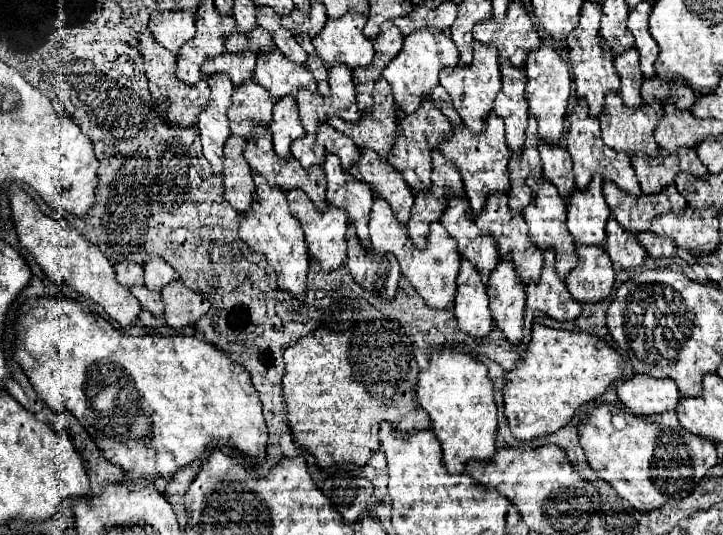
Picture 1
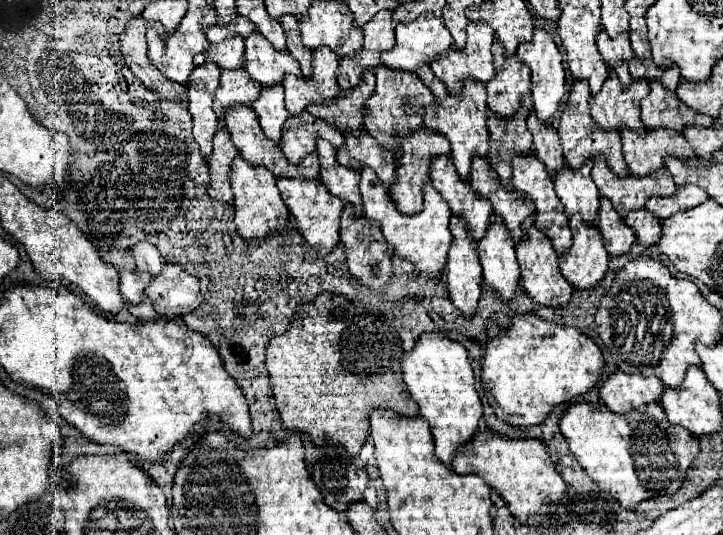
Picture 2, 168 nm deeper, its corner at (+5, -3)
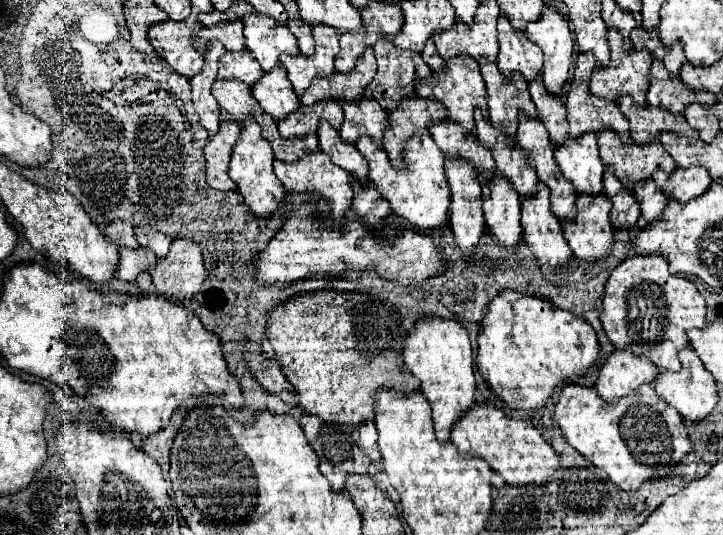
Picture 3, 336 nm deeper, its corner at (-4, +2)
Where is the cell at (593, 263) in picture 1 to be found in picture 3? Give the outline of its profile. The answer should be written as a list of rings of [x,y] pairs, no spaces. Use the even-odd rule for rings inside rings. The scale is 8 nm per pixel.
[[[578,195],[578,215],[574,221],[564,221],[564,237],[576,259],[594,263],[612,251],[614,229],[608,213],[612,203],[606,195]]]

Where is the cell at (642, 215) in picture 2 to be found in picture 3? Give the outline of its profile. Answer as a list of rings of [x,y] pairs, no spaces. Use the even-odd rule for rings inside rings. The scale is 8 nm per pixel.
[[[652,179],[638,183],[636,189],[634,189],[634,197],[636,197],[636,201],[642,209],[642,215],[646,217],[648,223],[652,223],[668,205],[666,195],[656,187],[656,183]]]

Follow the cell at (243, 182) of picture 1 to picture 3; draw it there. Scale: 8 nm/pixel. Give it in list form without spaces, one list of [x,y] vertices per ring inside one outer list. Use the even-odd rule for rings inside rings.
[[[222,121],[220,131],[204,147],[206,179],[212,189],[236,191],[236,183],[228,177],[228,161],[238,137],[240,125],[236,121]]]

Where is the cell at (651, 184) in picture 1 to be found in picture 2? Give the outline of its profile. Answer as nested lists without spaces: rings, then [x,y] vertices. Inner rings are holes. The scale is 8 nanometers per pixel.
[[[627,126],[621,130],[625,162],[637,176],[663,168],[663,158],[669,154],[677,158],[691,158],[695,154],[685,136],[671,128],[661,126],[657,130],[647,130],[645,134],[635,134]]]

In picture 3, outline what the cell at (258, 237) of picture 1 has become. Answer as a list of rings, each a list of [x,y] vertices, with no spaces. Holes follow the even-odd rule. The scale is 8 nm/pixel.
[[[248,119],[242,133],[240,133],[240,139],[238,139],[238,143],[232,151],[232,161],[230,161],[228,175],[230,175],[232,181],[236,181],[238,191],[244,197],[244,203],[250,207],[250,211],[256,217],[272,217],[272,213],[278,209],[278,205],[286,197],[284,185],[274,177],[272,163],[274,163],[272,145],[266,139],[262,139],[260,125],[254,119]]]

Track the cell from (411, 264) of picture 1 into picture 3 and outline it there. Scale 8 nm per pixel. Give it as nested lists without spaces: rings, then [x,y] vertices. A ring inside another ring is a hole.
[[[418,131],[406,145],[404,155],[408,157],[406,169],[394,169],[388,161],[386,151],[378,149],[370,137],[360,137],[356,143],[358,151],[368,159],[370,165],[370,181],[378,189],[378,193],[392,205],[392,211],[414,225],[418,231],[436,231],[442,229],[450,217],[450,189],[448,179],[444,177],[444,155],[438,145],[432,141],[432,135],[426,131]]]

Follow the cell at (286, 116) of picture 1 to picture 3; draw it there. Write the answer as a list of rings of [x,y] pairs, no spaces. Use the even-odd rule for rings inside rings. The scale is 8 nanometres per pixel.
[[[282,65],[272,69],[270,73],[264,73],[262,79],[252,87],[252,95],[256,97],[260,107],[268,115],[272,115],[274,121],[284,119],[300,105],[300,99],[296,97]]]

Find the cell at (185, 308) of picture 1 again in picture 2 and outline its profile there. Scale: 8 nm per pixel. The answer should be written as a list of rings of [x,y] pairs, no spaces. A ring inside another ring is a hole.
[[[167,262],[161,274],[153,276],[145,292],[151,298],[155,312],[167,320],[193,312],[203,302],[199,280],[173,262]]]

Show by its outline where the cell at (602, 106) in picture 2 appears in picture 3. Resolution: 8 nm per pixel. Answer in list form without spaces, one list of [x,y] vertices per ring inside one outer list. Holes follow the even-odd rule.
[[[616,29],[608,31],[608,41],[610,41],[610,51],[612,51],[612,59],[608,67],[600,67],[592,73],[590,79],[590,91],[600,97],[600,99],[608,99],[608,101],[620,101],[620,97],[632,97],[632,101],[636,101],[636,105],[644,107],[646,105],[646,93],[648,93],[648,85],[650,85],[650,65],[652,65],[652,55],[642,49],[642,51],[624,51],[622,49],[622,35],[616,33]]]

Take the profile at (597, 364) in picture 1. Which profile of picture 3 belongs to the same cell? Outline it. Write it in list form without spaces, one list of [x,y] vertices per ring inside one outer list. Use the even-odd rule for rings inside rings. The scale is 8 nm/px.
[[[502,291],[498,297],[494,297],[488,305],[488,315],[482,321],[482,331],[478,337],[478,353],[476,353],[476,365],[482,373],[482,377],[488,381],[492,391],[510,407],[510,409],[526,409],[536,411],[546,405],[546,401],[554,395],[554,391],[574,379],[574,377],[586,377],[598,367],[600,357],[600,343],[596,339],[596,331],[590,323],[584,319],[562,311],[554,307],[552,303],[522,295],[516,291]]]

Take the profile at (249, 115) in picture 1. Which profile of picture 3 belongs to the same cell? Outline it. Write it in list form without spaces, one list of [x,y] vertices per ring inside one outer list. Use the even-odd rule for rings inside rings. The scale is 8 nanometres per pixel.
[[[240,51],[240,53],[224,53],[220,59],[220,69],[218,69],[218,79],[236,79],[242,81],[246,85],[254,85],[256,81],[260,81],[260,77],[264,75],[262,67],[258,65],[258,61],[252,57],[250,51]]]

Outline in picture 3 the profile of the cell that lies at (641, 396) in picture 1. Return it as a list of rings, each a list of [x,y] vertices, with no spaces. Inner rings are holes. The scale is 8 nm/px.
[[[614,351],[598,373],[596,391],[604,401],[616,401],[642,385],[652,385],[658,373],[658,367],[646,357],[636,357],[632,351]]]

